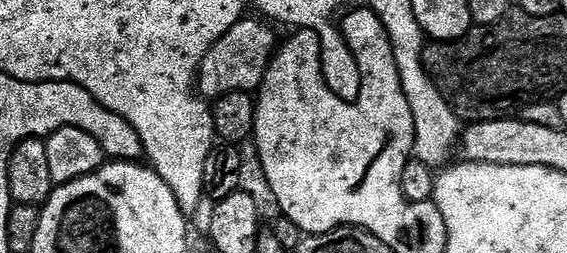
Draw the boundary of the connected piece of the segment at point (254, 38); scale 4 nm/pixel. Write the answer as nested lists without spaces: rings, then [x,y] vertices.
[[[250,16],[243,17],[232,29],[224,32],[216,44],[212,44],[198,65],[196,90],[203,99],[217,100],[237,90],[254,92],[262,85],[263,76],[276,49],[276,41],[273,32],[267,27],[269,25],[265,21],[257,21],[253,22]]]

